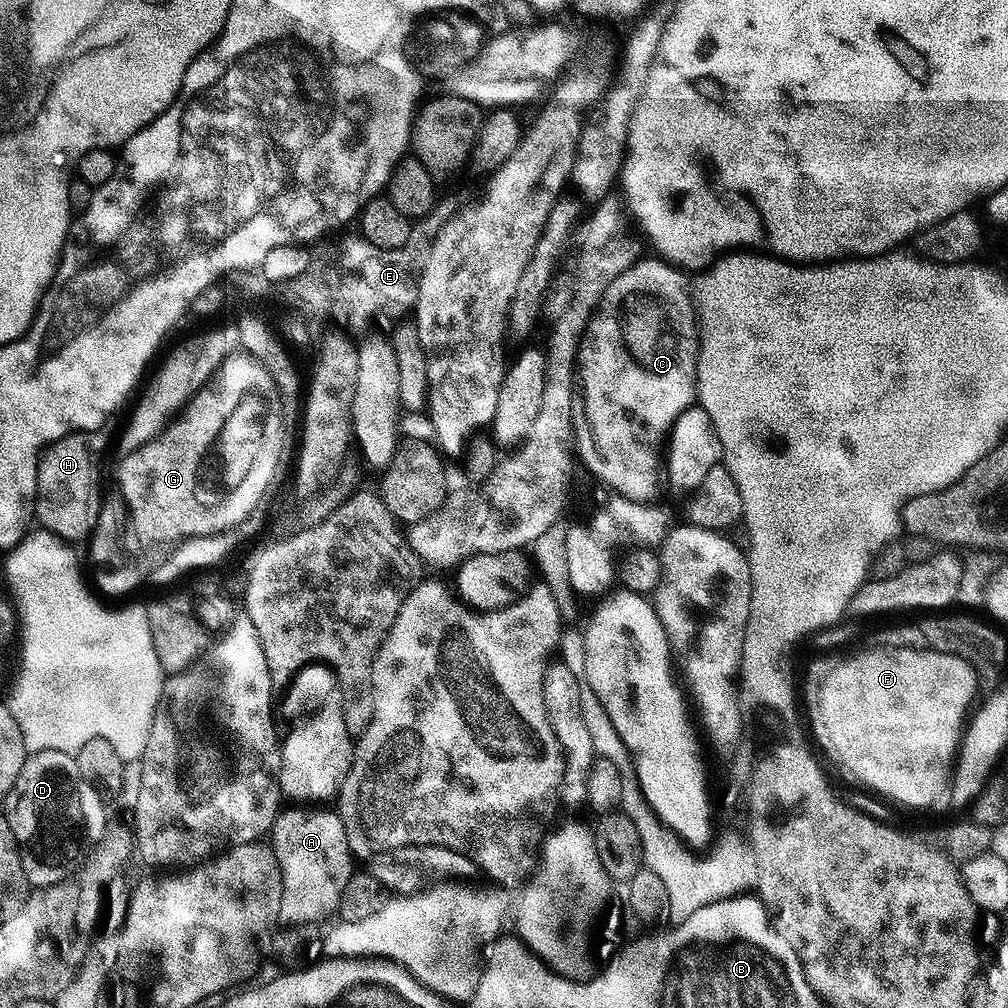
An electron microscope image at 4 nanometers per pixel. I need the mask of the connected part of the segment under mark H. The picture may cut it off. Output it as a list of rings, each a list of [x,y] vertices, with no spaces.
[[[107,431],[72,432],[41,451],[36,475],[35,519],[39,527],[65,542],[87,541],[100,521],[100,455],[108,448]]]

